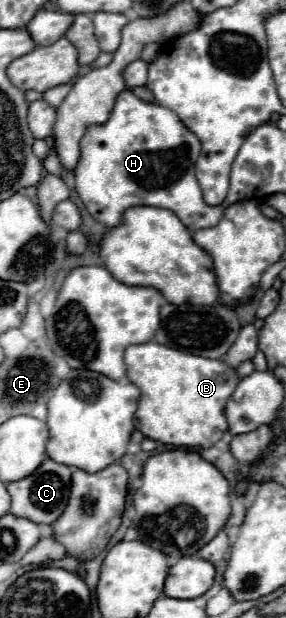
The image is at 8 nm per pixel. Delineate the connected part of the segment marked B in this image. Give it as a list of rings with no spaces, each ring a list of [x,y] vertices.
[[[158,342],[128,346],[124,352],[128,378],[140,388],[136,410],[136,430],[146,438],[170,446],[210,448],[228,430],[224,406],[232,396],[240,376],[224,360],[208,360],[188,352],[168,348]]]

